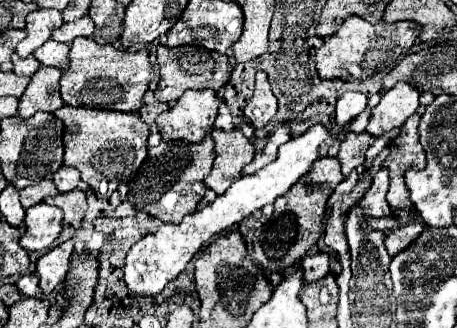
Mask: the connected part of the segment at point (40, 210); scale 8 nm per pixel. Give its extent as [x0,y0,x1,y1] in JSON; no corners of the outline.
[20,202,62,250]

